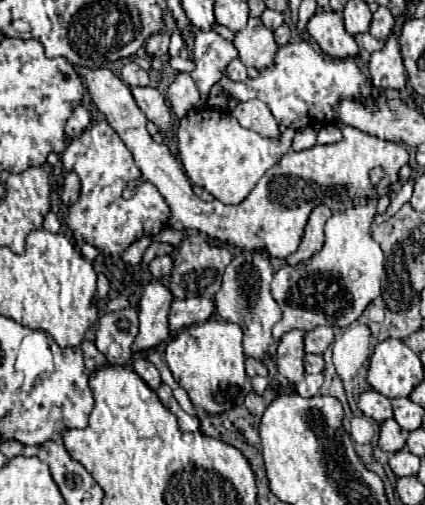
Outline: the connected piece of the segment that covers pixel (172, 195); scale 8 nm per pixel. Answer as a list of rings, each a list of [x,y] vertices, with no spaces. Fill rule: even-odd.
[[[80,69],[80,75],[86,79],[88,91],[92,95],[94,105],[106,115],[108,125],[120,135],[126,147],[132,151],[142,177],[158,187],[162,197],[166,199],[172,215],[172,229],[196,229],[210,239],[226,241],[228,245],[236,245],[242,251],[268,249],[270,257],[286,259],[292,255],[302,239],[306,221],[316,205],[326,205],[334,213],[342,209],[350,209],[350,205],[366,205],[374,197],[380,197],[382,191],[390,191],[394,183],[398,183],[402,165],[408,163],[408,153],[402,145],[394,141],[384,141],[374,135],[362,133],[360,129],[339,123],[344,137],[334,145],[314,145],[306,151],[290,151],[286,153],[272,169],[264,173],[264,177],[256,183],[254,191],[238,205],[224,205],[222,201],[202,201],[194,195],[192,185],[178,163],[176,157],[170,155],[164,143],[154,143],[150,133],[146,131],[146,117],[138,109],[128,85],[124,85],[110,69]],[[374,167],[384,169],[384,177],[378,183],[378,193],[364,193],[364,179],[370,175]]]

